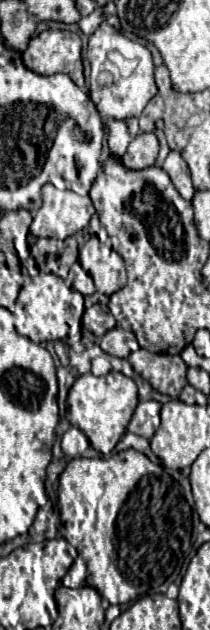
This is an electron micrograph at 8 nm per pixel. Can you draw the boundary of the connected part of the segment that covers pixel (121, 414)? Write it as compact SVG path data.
M112 370L106 376L82 374L76 378L72 388L68 390L66 402L68 402L68 414L66 414L68 422L86 434L94 450L106 456L112 452L112 448L118 444L118 440L126 432L126 426L138 404L138 392L136 392L134 380L124 376L122 372Z

